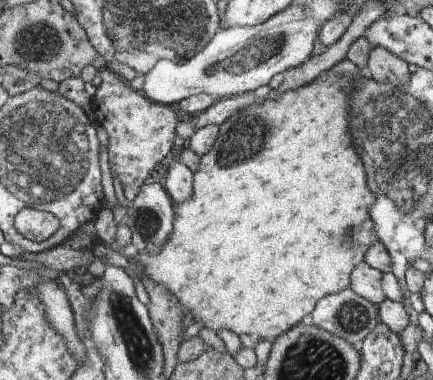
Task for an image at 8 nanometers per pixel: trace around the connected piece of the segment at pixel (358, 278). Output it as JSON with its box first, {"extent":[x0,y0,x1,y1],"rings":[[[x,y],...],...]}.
{"extent":[348,262,386,305],"rings":[[[362,262],[353,270],[351,285],[348,288],[375,305],[380,305],[386,300],[383,279],[384,274],[381,271],[371,267],[369,263]]]}

